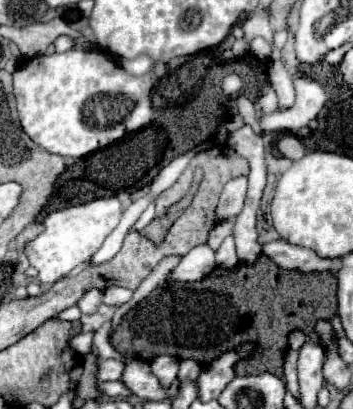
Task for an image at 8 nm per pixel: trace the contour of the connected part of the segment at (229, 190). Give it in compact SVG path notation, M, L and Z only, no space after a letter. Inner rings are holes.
M237 176L225 184L221 198L219 198L219 206L217 206L217 214L221 220L235 218L243 210L245 192L247 192L247 178L245 176Z

